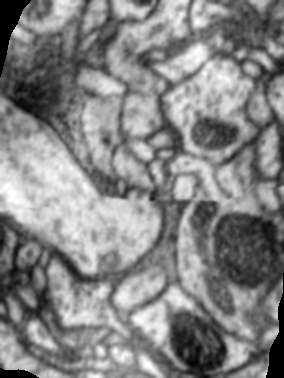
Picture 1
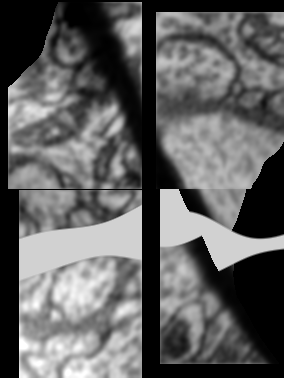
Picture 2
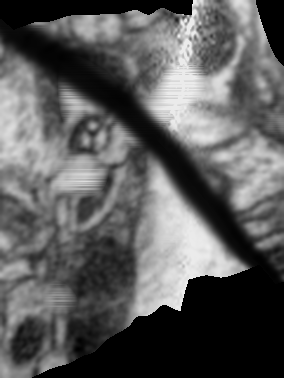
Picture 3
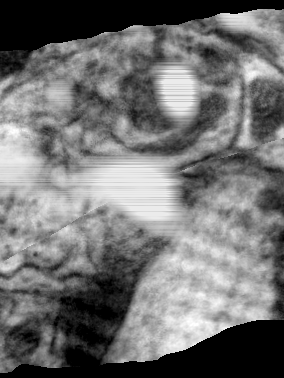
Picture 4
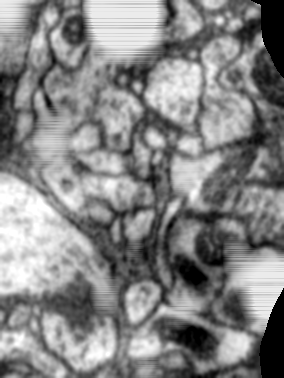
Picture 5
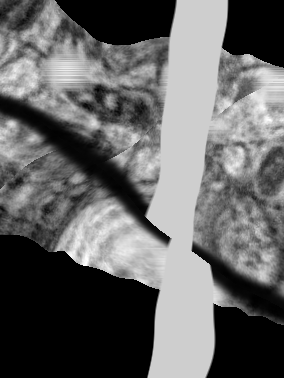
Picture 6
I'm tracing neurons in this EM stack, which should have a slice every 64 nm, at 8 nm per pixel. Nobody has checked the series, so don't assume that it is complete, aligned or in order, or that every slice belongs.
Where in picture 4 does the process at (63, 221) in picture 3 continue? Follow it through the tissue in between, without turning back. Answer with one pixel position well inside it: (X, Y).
(78, 261)

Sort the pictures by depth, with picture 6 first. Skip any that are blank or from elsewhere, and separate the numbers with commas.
6, 2, 5, 4, 1, 3

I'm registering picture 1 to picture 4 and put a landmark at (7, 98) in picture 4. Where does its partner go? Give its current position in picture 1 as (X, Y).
(261, 109)

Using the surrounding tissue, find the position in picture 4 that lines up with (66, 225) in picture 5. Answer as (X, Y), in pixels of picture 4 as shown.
(192, 232)

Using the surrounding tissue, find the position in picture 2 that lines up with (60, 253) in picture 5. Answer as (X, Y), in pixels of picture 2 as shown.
(187, 139)

